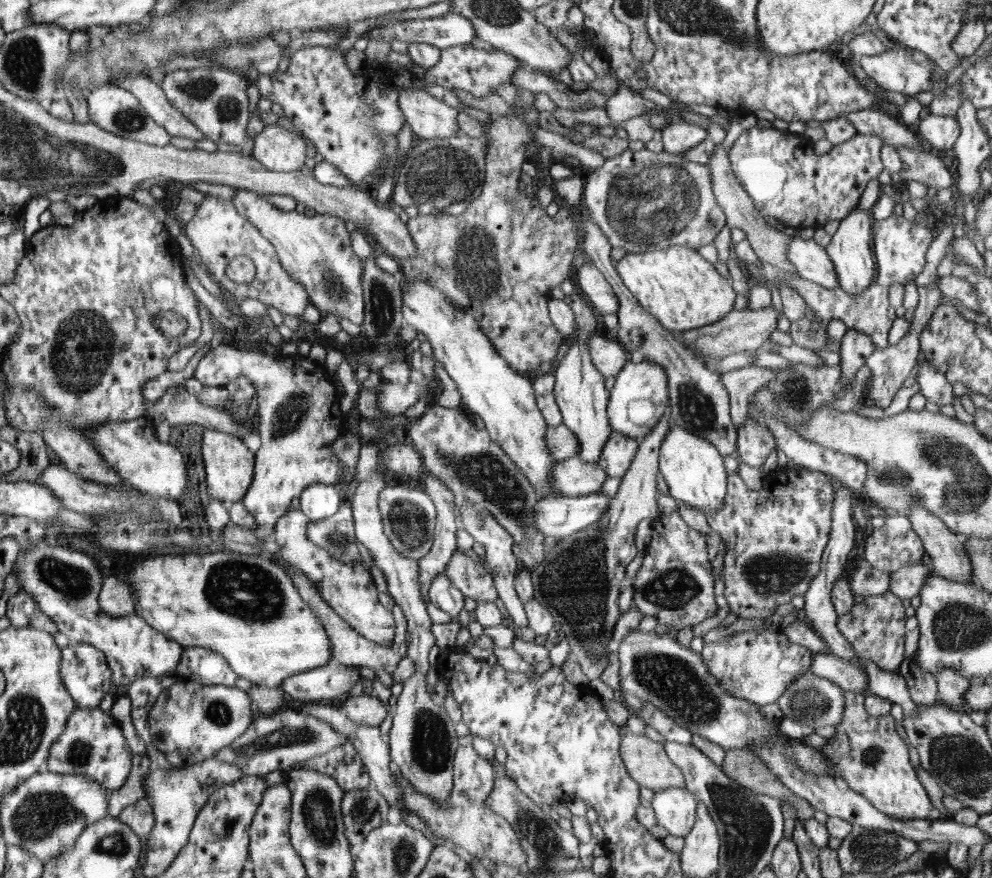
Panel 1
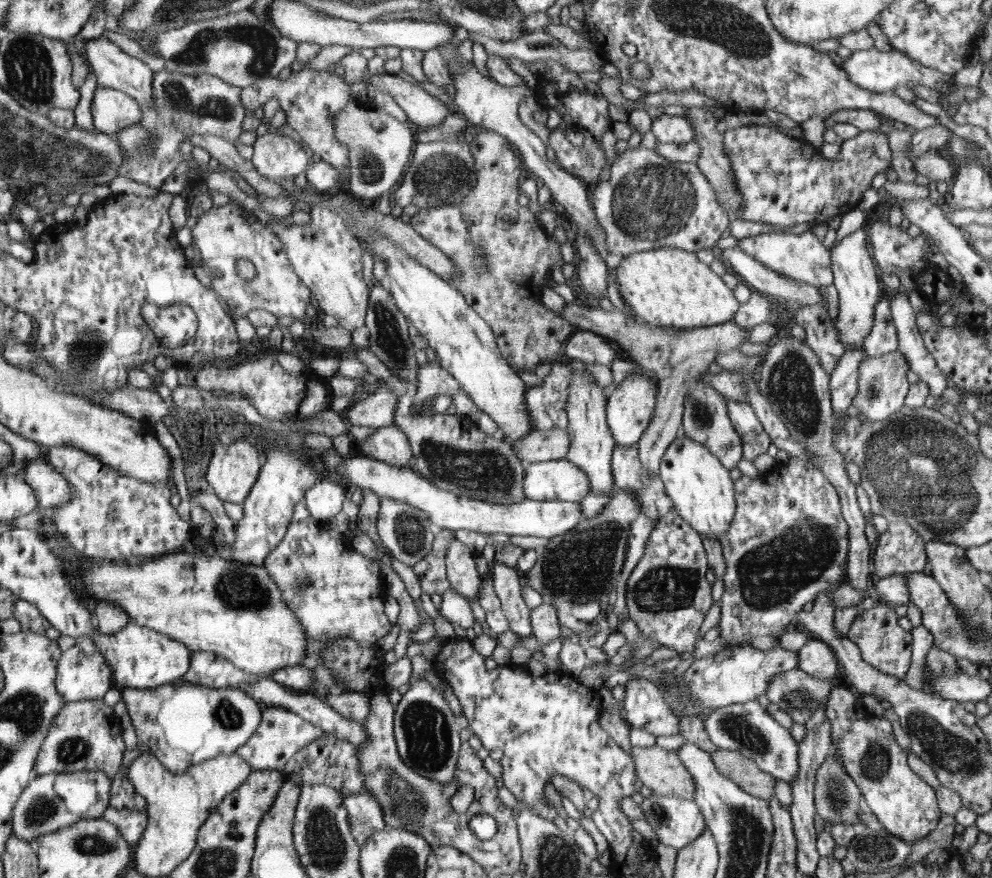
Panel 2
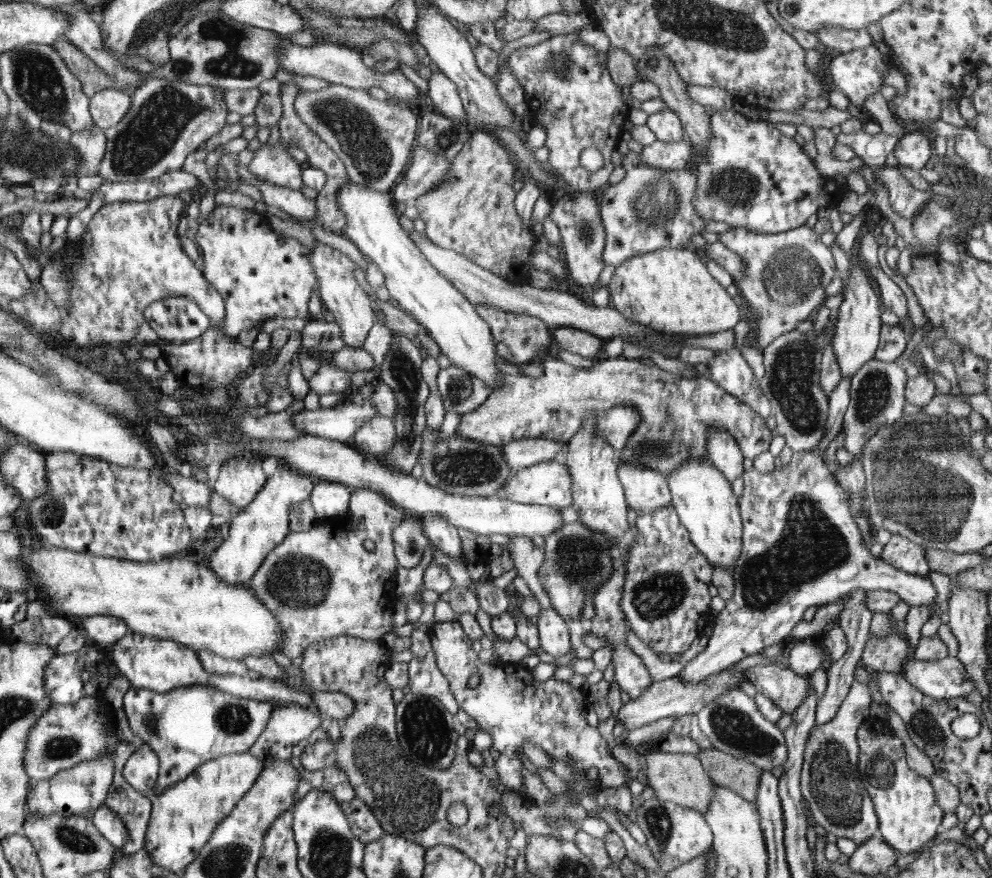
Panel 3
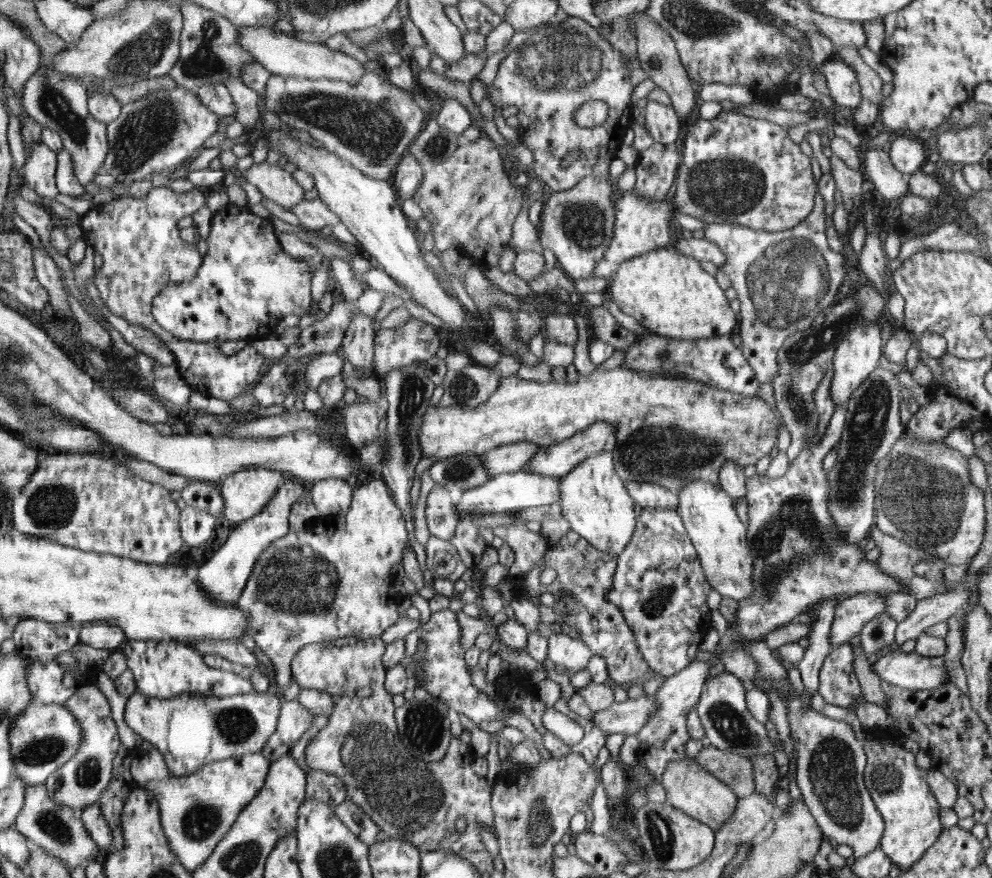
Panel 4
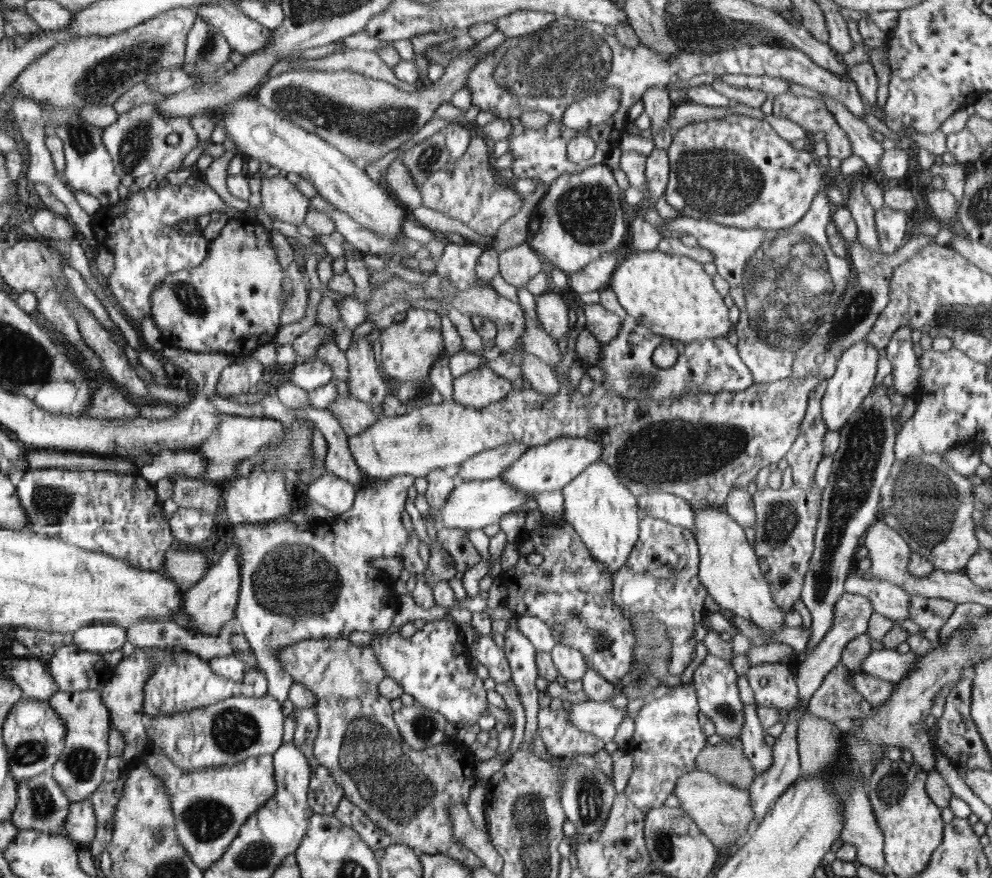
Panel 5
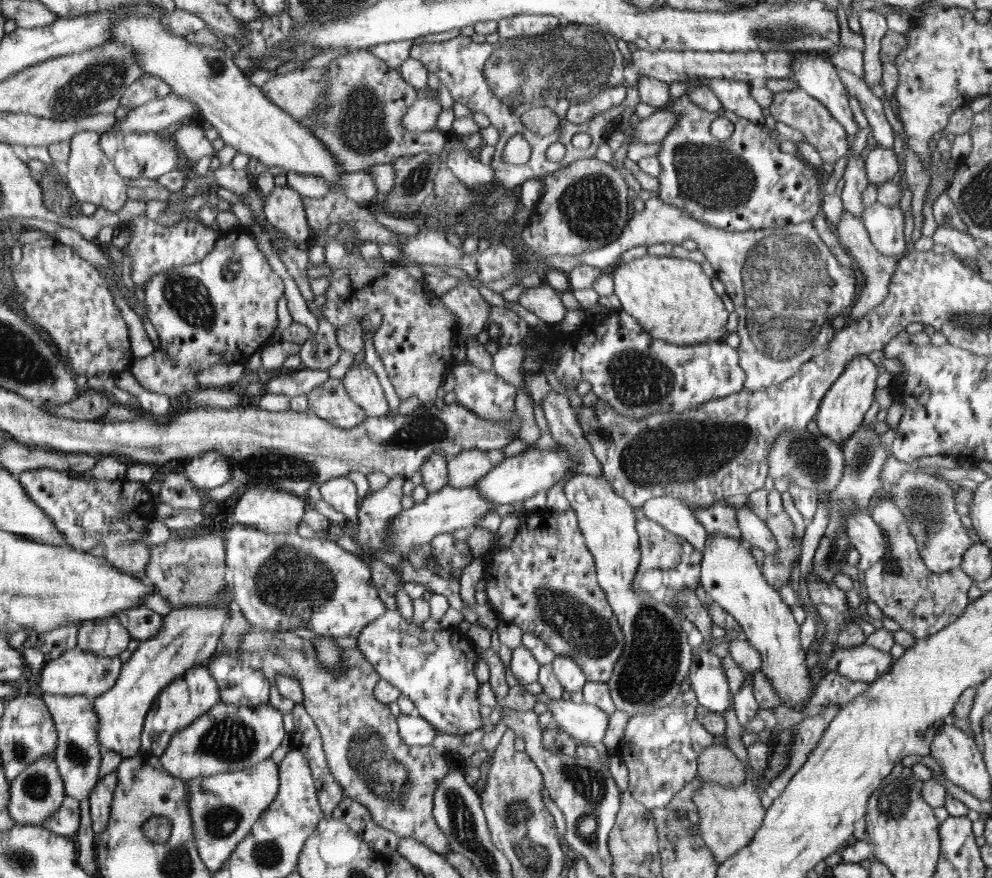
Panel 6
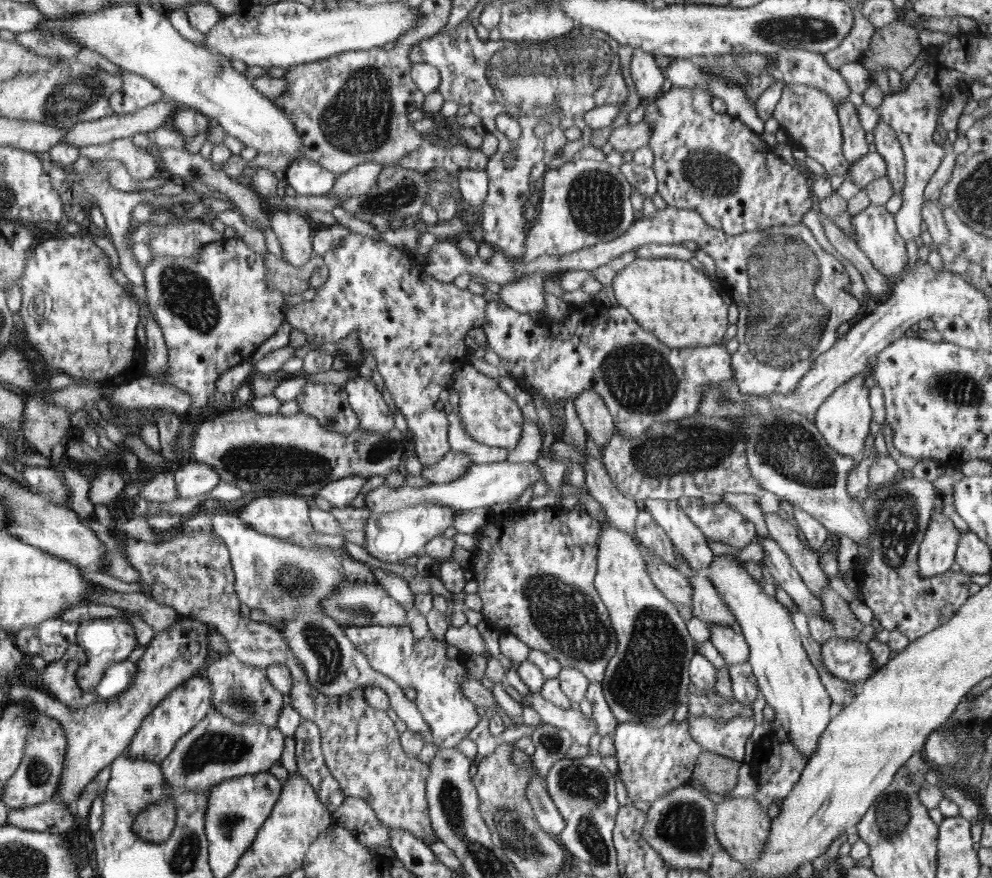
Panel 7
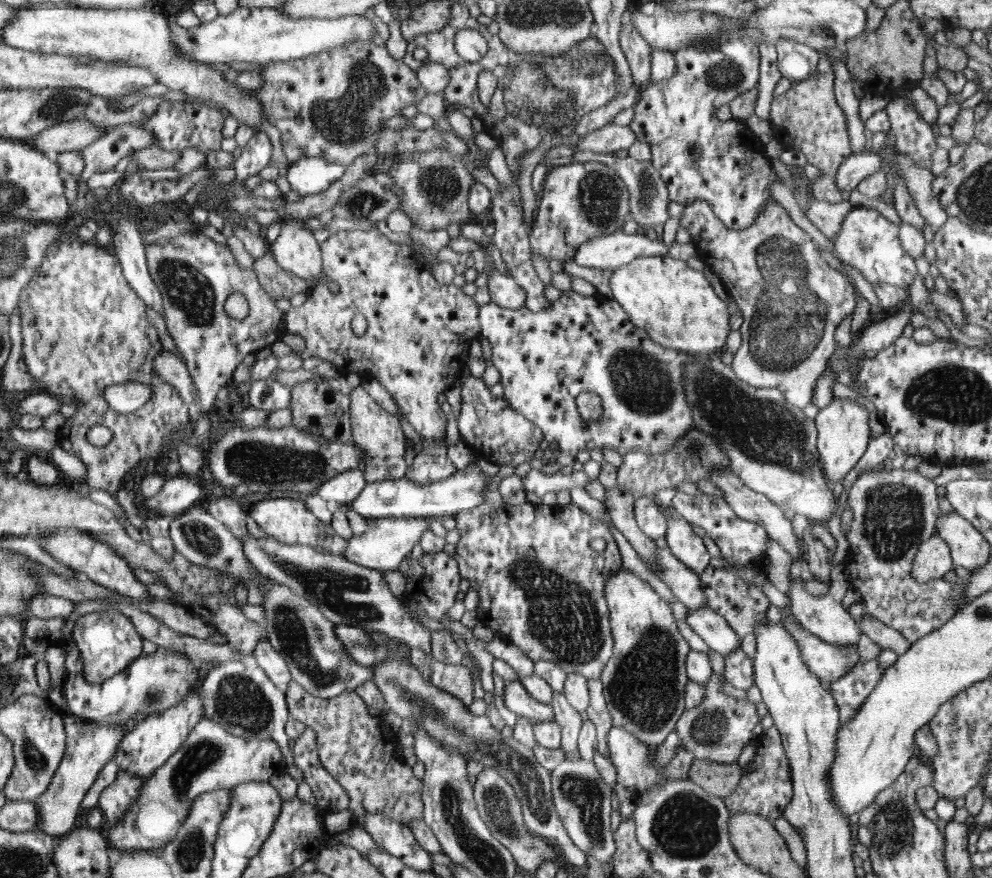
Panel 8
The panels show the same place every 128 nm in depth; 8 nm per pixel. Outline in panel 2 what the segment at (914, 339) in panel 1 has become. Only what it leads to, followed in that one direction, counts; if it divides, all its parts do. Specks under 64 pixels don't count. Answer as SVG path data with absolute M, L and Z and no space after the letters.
M900 350L884 354L884 356L866 356L860 363L858 392L852 399L852 406L860 412L860 417L874 422L882 422L905 406L905 398L910 388L906 377L910 366Z

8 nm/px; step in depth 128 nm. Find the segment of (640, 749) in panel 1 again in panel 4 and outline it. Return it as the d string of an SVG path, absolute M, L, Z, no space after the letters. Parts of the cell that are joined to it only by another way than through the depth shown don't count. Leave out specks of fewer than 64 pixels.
M688 757L684 760L670 762L664 770L660 783L666 790L666 802L689 814L694 820L709 825L715 832L733 817L740 799L730 785L718 780L713 773L702 768L696 760Z

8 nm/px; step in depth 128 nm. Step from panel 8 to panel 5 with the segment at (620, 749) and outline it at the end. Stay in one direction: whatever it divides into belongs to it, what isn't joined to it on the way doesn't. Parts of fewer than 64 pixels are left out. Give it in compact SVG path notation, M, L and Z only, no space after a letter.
M694 680L687 685L680 682L670 686L666 695L637 707L634 734L625 747L634 762L624 793L639 809L662 807L674 792L676 780L697 768L697 755L707 745L707 736L699 724L700 714Z

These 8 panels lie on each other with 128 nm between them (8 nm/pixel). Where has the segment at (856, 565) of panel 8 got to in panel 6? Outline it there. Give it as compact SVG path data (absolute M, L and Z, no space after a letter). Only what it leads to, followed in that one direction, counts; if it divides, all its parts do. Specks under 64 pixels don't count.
M884 492L878 497L873 502L870 512L871 518L883 530L886 544L888 544L886 555L881 558L881 562L867 569L866 574L864 574L866 577L864 584L870 601L878 604L886 618L898 622L902 630L910 632L916 639L933 635L935 632L952 624L964 612L965 606L968 606L968 590L975 583L973 579L967 576L959 567L948 573L935 574L925 566L916 548L916 539L912 538L912 533L908 530L911 520L905 517L905 512L897 506L897 502L889 494Z

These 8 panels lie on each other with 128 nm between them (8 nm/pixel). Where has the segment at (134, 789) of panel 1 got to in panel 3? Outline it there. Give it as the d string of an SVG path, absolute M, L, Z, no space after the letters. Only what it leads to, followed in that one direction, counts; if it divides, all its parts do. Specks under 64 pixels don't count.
M121 742L114 751L113 760L116 764L116 774L113 776L113 784L104 804L117 813L117 816L125 822L126 828L129 829L129 842L121 846L122 852L126 855L138 852L144 847L147 827L153 810L150 800L135 791L124 777L126 761L130 755L134 754L134 751L132 743Z

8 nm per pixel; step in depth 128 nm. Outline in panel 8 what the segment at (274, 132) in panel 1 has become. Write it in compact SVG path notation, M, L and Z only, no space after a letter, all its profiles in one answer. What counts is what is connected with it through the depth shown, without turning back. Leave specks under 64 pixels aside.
M282 220L278 239L270 244L274 260L298 281L316 282L324 270L321 246L303 222Z

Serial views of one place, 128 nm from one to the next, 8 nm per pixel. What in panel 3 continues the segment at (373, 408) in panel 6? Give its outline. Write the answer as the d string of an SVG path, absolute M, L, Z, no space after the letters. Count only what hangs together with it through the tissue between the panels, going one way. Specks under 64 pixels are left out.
M317 242L310 249L310 261L317 276L316 293L320 295L323 307L334 315L335 321L342 329L345 346L362 349L362 344L369 336L370 328L376 323L375 314L372 314L370 298L362 292L358 282L352 276L352 262L339 249Z

